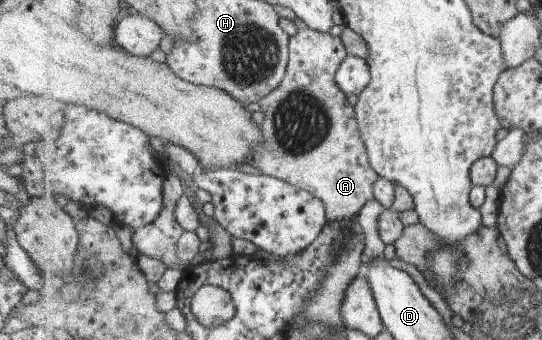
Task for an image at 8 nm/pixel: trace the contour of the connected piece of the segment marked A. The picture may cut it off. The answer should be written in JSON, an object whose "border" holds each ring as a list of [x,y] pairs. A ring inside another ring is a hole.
{"border":[[[307,27],[306,30],[300,30],[296,35],[293,35],[290,38],[290,62],[286,70],[286,76],[273,92],[270,92],[259,102],[259,105],[261,106],[260,110],[265,114],[265,120],[262,124],[264,137],[266,138],[265,142],[263,142],[261,148],[257,148],[257,150],[255,150],[255,152],[253,152],[253,154],[251,154],[251,156],[249,156],[244,162],[258,169],[263,175],[274,176],[286,180],[287,182],[294,184],[300,190],[309,191],[317,198],[320,198],[323,201],[326,217],[329,223],[332,223],[333,221],[340,223],[349,222],[351,219],[356,221],[361,209],[372,199],[371,186],[373,186],[373,184],[375,184],[381,177],[370,161],[367,145],[362,137],[362,132],[360,131],[356,108],[347,103],[347,95],[343,92],[342,87],[338,85],[336,79],[337,71],[347,57],[348,55],[347,52],[345,52],[345,46],[343,46],[340,37],[331,36],[331,34],[312,29],[311,27]]]}

